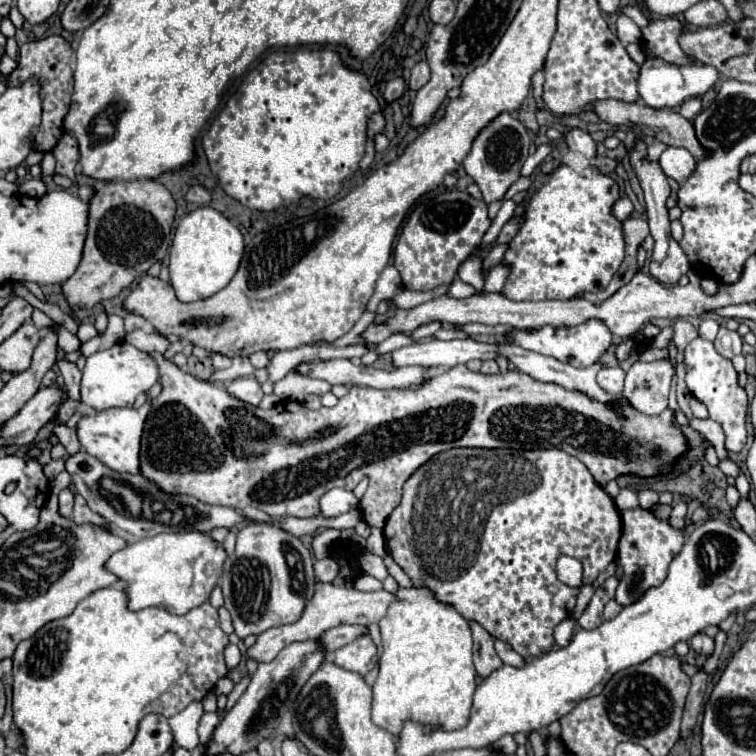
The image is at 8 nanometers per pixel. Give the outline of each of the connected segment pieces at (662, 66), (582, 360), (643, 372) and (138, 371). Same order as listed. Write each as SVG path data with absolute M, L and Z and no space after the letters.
M647 58L639 74L639 94L643 102L651 108L675 108L689 98L703 96L707 90L715 88L717 80L719 80L719 72L713 66L701 66L701 64L675 66L663 62L661 58Z
M587 320L585 324L579 324L579 326L573 326L573 328L553 328L553 326L545 326L541 330L531 330L531 332L525 332L525 330L515 330L511 334L507 334L509 342L511 344L519 344L521 348L527 348L527 350L533 350L533 352L539 352L539 354L545 354L545 356L553 356L561 362L567 362L575 368L587 368L591 364L595 364L601 354L611 346L611 332L607 330L607 326L599 320Z
M671 358L655 362L637 360L625 376L625 388L621 396L627 398L629 404L643 414L661 414L667 408L673 372L675 370Z
M119 342L113 348L95 352L87 358L81 378L81 402L95 410L133 406L137 394L147 392L157 382L157 378L159 370L149 354L137 350L127 342Z

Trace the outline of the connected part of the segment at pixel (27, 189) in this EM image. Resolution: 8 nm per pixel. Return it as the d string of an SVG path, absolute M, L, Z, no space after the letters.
M27 180L27 182L23 182L21 186L19 186L19 194L23 194L25 196L43 196L45 194L45 184L41 182L41 180Z

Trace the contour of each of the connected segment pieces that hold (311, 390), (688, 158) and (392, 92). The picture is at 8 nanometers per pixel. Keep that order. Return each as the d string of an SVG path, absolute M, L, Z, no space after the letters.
M291 372L274 384L273 394L279 397L281 401L295 400L295 402L303 402L305 394L323 396L325 392L329 392L331 386L325 384L325 382Z
M669 146L661 158L659 158L659 164L661 164L661 170L677 180L677 182L683 182L691 176L691 172L695 170L695 158L689 154L689 150L685 148L675 148L675 146Z
M393 78L393 80L389 80L387 86L385 86L383 100L385 100L387 104L391 104L393 100L397 100L397 98L403 94L403 90L405 90L405 86L403 86L403 78Z

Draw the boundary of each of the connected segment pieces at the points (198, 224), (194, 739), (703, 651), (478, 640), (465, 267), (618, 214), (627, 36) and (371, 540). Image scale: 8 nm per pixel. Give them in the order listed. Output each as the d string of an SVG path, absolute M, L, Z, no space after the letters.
M203 206L189 212L177 226L169 250L169 282L181 302L195 302L213 296L235 276L243 256L243 236L221 212Z
M193 702L183 712L179 712L179 714L175 714L175 716L169 718L169 726L173 730L177 746L193 750L199 744L197 724L201 720L201 714L203 714L201 702Z
M697 634L691 638L691 646L699 656L711 656L713 654L713 638L705 636L705 634Z
M471 622L473 630L473 662L475 670L481 678L487 678L491 672L495 672L499 666L503 666L501 658L495 654L493 648L493 636L477 622Z
M471 256L467 258L461 266L459 266L459 274L457 274L463 282L471 284L479 294L483 292L483 272L481 272L481 258L479 256Z
M619 198L619 200L615 202L615 206L613 206L613 210L611 210L611 212L615 214L615 218L625 220L625 218L629 218L629 216L631 216L631 212L633 212L633 204L631 204L631 200L629 200L629 198Z
M619 14L619 20L617 20L617 36L619 36L619 40L623 44L631 44L631 42L639 42L641 40L641 30L637 28L637 24L631 18Z
M373 528L371 530L371 536L367 538L367 550L371 554L377 554L377 556L385 556L385 538L383 538L383 532L379 528Z

